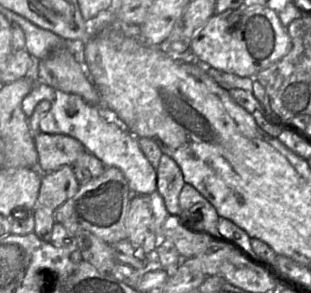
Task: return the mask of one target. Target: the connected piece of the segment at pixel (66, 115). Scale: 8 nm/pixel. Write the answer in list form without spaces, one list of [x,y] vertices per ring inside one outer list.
[[[35,81],[30,93],[22,101],[22,110],[27,120],[34,113],[36,106],[47,101],[49,110],[40,119],[40,132],[62,134],[78,140],[91,154],[103,162],[105,167],[118,168],[126,178],[132,193],[149,195],[157,188],[157,174],[142,152],[138,138],[125,126],[106,121],[98,111],[98,106],[87,103],[81,96],[54,89],[43,82]]]

